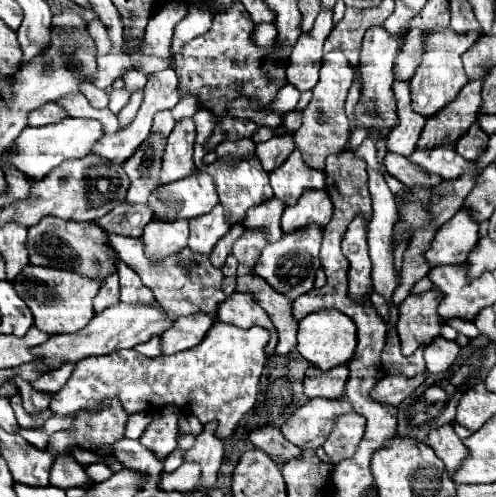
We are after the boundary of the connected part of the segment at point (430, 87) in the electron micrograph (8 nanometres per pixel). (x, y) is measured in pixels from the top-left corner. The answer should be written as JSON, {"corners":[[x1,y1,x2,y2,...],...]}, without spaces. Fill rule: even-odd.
{"corners":[[440,29,440,31,430,31,424,35,426,37,426,51,422,55,422,65,416,69,414,77,410,79,410,93,412,93,412,107,416,113,422,117,432,117,440,109,444,109,448,103,456,99,460,89,468,83,468,77,462,67,462,53,468,51,476,41,478,33,454,33,452,29]]}

